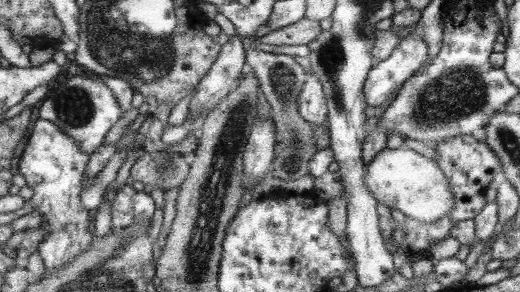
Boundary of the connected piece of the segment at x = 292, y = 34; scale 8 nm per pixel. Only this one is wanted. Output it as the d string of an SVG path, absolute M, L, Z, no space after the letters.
M303 18L297 23L268 32L262 37L256 36L255 41L268 43L268 45L308 45L322 31L322 27L316 19Z

